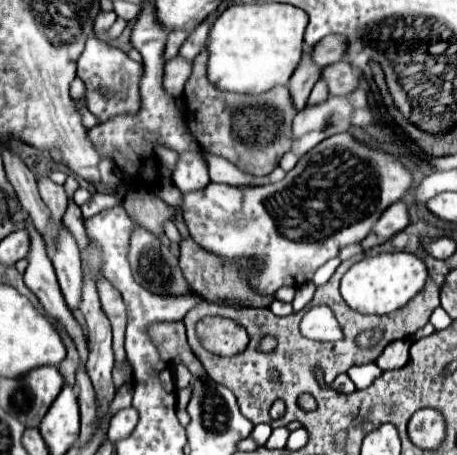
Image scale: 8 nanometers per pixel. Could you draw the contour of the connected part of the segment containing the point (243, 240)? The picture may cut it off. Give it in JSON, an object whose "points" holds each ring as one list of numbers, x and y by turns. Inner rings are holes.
{"points":[[349,133,333,135,305,153,299,163,279,183,259,187,231,187,209,183,201,191,183,195,181,213,187,221,191,239,221,259,255,259,251,261,249,285,261,295,275,295,279,287,299,287,309,283,313,273,337,257,351,243,361,243,381,217,381,213,399,201,413,183,413,173,391,153,373,149]]}

